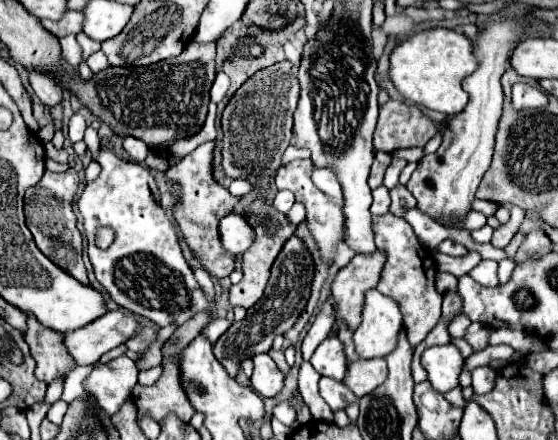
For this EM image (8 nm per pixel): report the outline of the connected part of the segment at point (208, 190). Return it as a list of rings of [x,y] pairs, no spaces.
[[[204,142],[200,144],[194,152],[184,156],[178,164],[170,166],[164,176],[168,182],[172,182],[178,188],[178,200],[172,206],[174,220],[178,222],[178,228],[192,250],[194,258],[202,264],[202,268],[214,276],[214,278],[224,278],[234,270],[236,258],[230,252],[224,252],[224,246],[220,244],[220,232],[218,232],[218,222],[234,210],[234,206],[240,202],[240,196],[232,196],[228,188],[220,186],[214,176],[212,176],[212,152],[214,152],[214,142]]]

